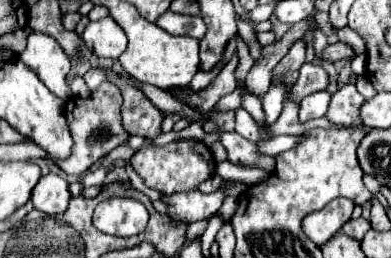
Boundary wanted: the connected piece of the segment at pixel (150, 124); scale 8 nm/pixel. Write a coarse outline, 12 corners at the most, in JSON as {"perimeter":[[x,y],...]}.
{"perimeter":[[113,69],[107,79],[123,93],[123,125],[131,135],[153,139],[161,113]]}

